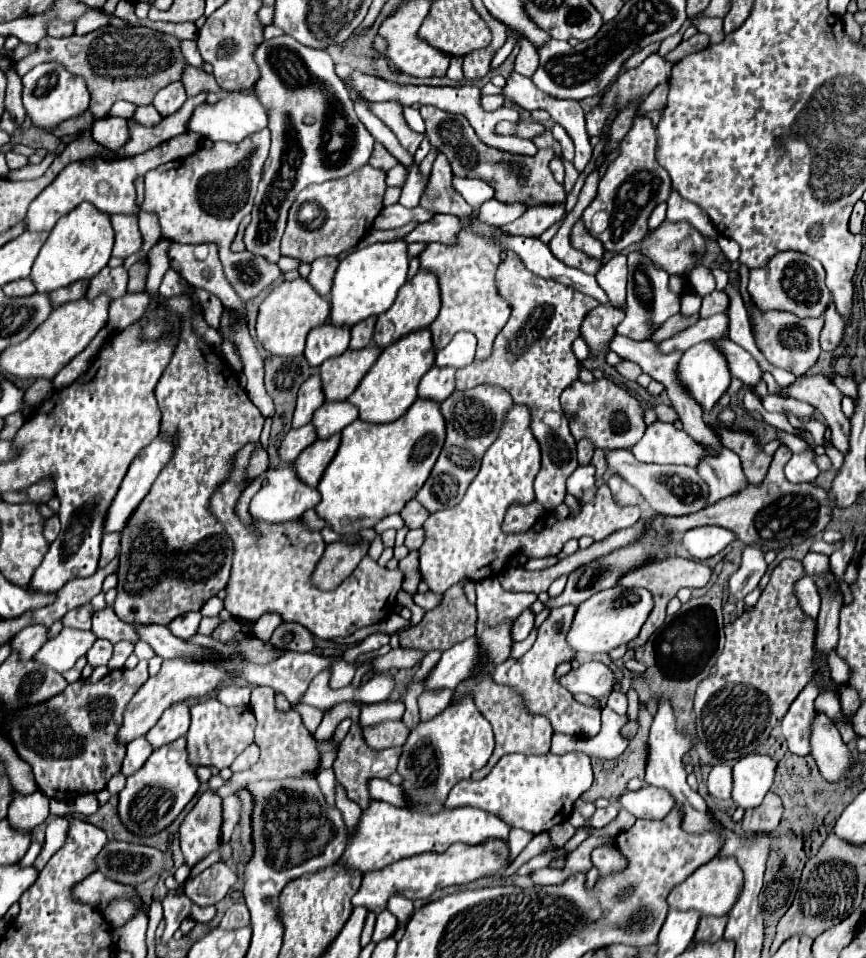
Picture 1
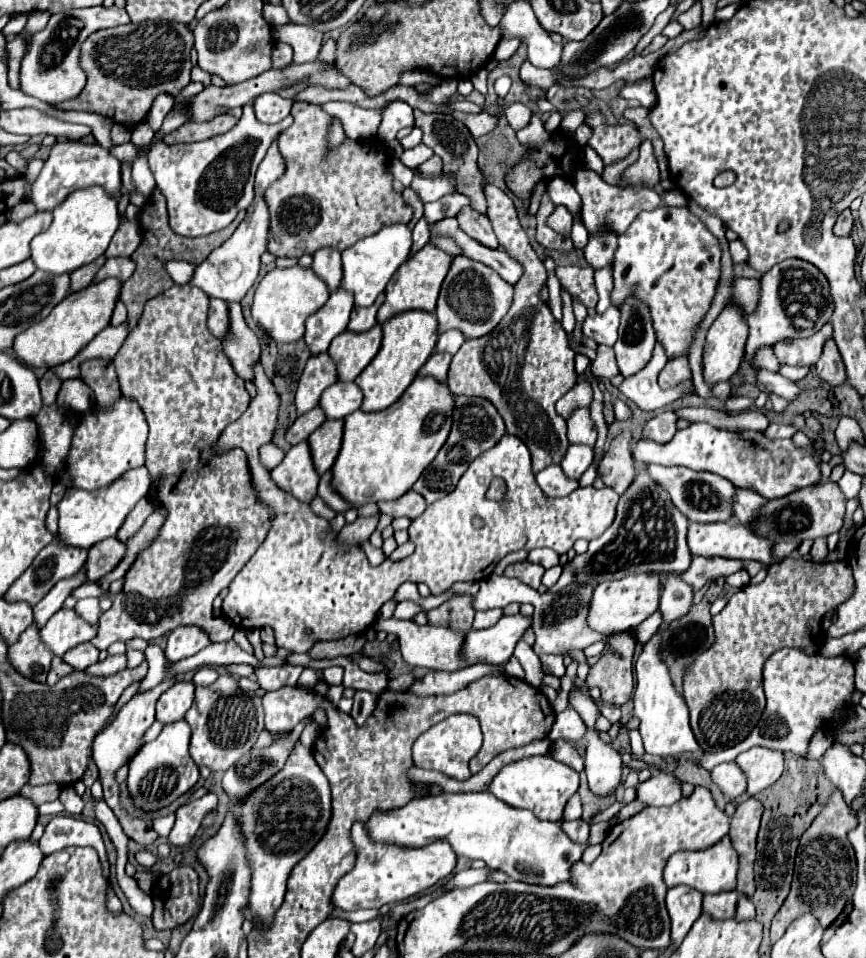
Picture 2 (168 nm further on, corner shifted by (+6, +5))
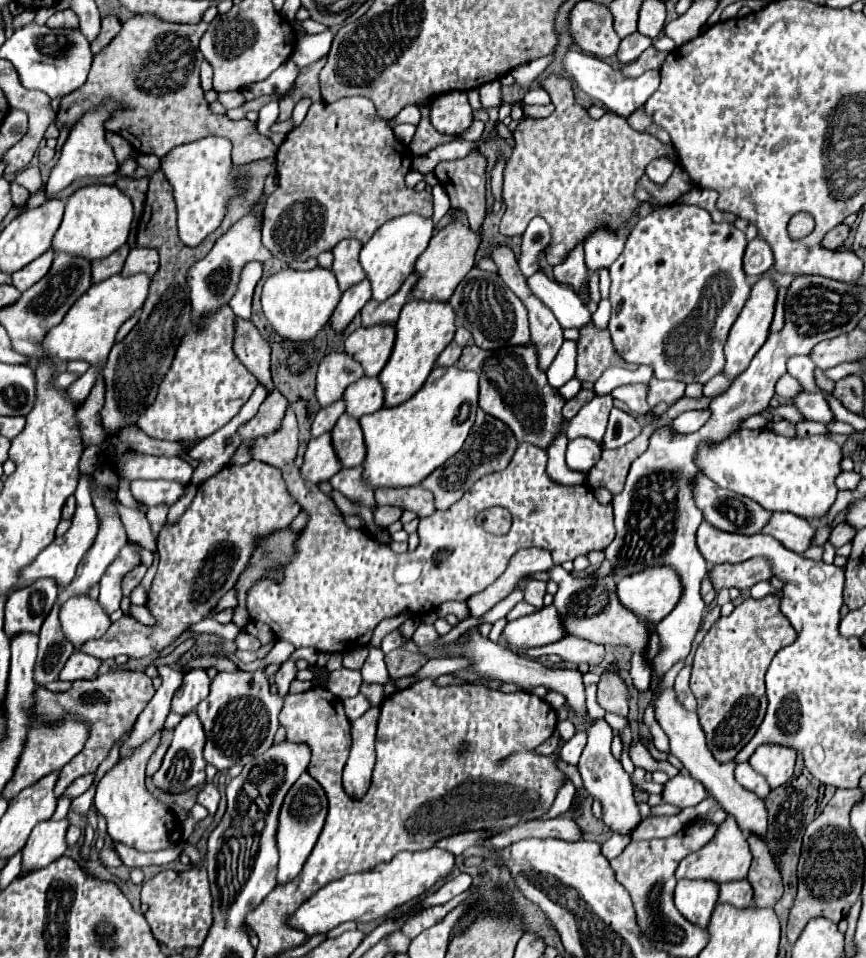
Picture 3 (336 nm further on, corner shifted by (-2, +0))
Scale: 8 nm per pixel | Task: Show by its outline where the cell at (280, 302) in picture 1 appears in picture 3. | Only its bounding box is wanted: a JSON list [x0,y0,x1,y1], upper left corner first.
[263,268,339,342]

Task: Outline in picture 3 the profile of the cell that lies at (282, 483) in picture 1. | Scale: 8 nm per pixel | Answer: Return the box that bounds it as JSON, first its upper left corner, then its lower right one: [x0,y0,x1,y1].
[301,434,341,484]

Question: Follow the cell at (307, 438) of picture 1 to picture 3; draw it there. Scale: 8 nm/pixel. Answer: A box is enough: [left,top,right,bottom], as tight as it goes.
[311,400,345,438]

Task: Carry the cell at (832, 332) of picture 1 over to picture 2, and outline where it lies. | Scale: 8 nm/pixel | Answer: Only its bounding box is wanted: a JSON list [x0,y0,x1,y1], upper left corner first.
[815,339,847,387]

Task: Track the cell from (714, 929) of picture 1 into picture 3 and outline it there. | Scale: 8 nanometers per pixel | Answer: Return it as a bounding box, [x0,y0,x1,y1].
[719,880,753,908]

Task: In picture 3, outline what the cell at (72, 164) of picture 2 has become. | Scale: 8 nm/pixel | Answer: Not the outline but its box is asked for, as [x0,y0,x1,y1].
[47,102,119,196]

